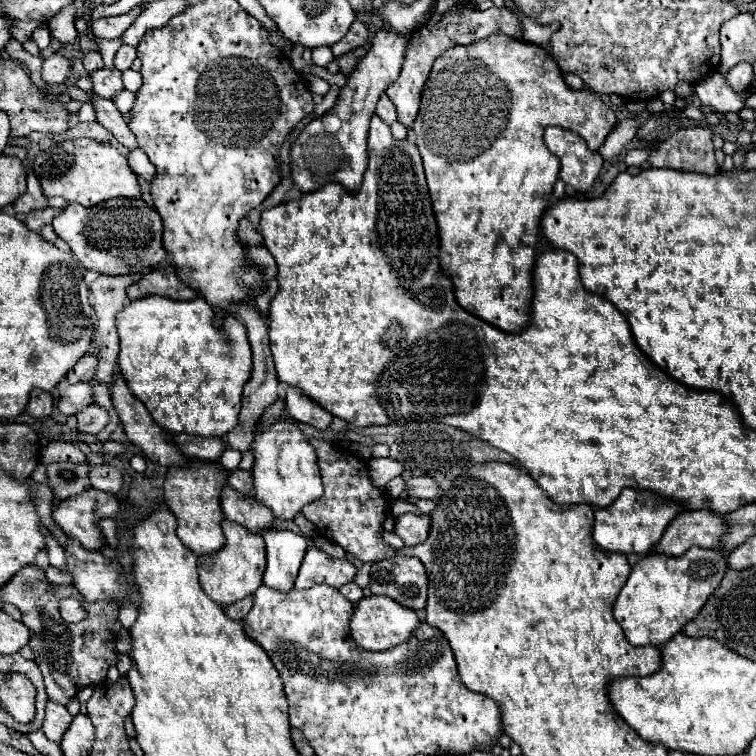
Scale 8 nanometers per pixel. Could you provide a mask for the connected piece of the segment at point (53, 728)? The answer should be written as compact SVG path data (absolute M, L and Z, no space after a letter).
M54 701L46 703L46 715L44 715L42 731L50 741L60 743L60 739L62 739L64 731L68 729L70 721L72 721L72 715L68 713L68 709L64 705L58 705Z

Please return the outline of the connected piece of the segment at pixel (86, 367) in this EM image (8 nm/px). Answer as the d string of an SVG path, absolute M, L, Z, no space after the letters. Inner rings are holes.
M86 353L86 355L80 357L80 361L76 361L76 365L68 371L66 379L68 379L70 383L90 381L90 379L94 379L94 369L96 369L96 357Z

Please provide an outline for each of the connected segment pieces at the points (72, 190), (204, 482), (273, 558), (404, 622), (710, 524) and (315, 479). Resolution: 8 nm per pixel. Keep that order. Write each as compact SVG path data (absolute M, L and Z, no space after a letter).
M92 139L56 143L34 159L32 171L38 175L46 197L64 197L70 203L80 203L84 207L116 197L142 197L138 177L128 167L126 157L110 143L98 143Z
M188 461L186 467L168 467L168 475L164 481L164 499L170 511L178 517L178 537L180 541L192 549L196 555L218 551L224 545L224 533L220 529L220 521L224 519L220 507L222 487L228 485L228 475L218 461Z
M270 529L264 535L268 565L264 573L264 585L278 591L292 591L294 581L302 563L302 557L308 549L308 543L302 535L292 531Z
M372 595L372 597L364 597L364 599L360 599L360 603L356 603L352 623L350 623L350 631L352 631L354 641L362 649L366 649L366 651L388 651L396 645L402 645L402 641L408 641L408 637L412 637L412 633L418 625L420 625L420 619L418 619L416 611L398 605L390 597Z
M708 509L684 511L664 531L660 543L654 547L656 553L682 555L686 549L698 545L704 549L722 549L722 537L726 535L726 521Z
M284 417L276 419L276 423L268 429L254 433L252 447L256 457L252 467L254 499L266 505L276 517L294 521L294 517L302 513L304 505L322 497L324 491L316 465L316 453L306 435L294 423L284 421Z

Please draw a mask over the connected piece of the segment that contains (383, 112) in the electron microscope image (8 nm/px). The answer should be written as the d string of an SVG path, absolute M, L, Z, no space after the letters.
M386 93L380 95L380 101L376 105L376 115L380 119L384 119L388 125L392 125L396 121L396 107L392 105L392 101L390 101L390 97Z

